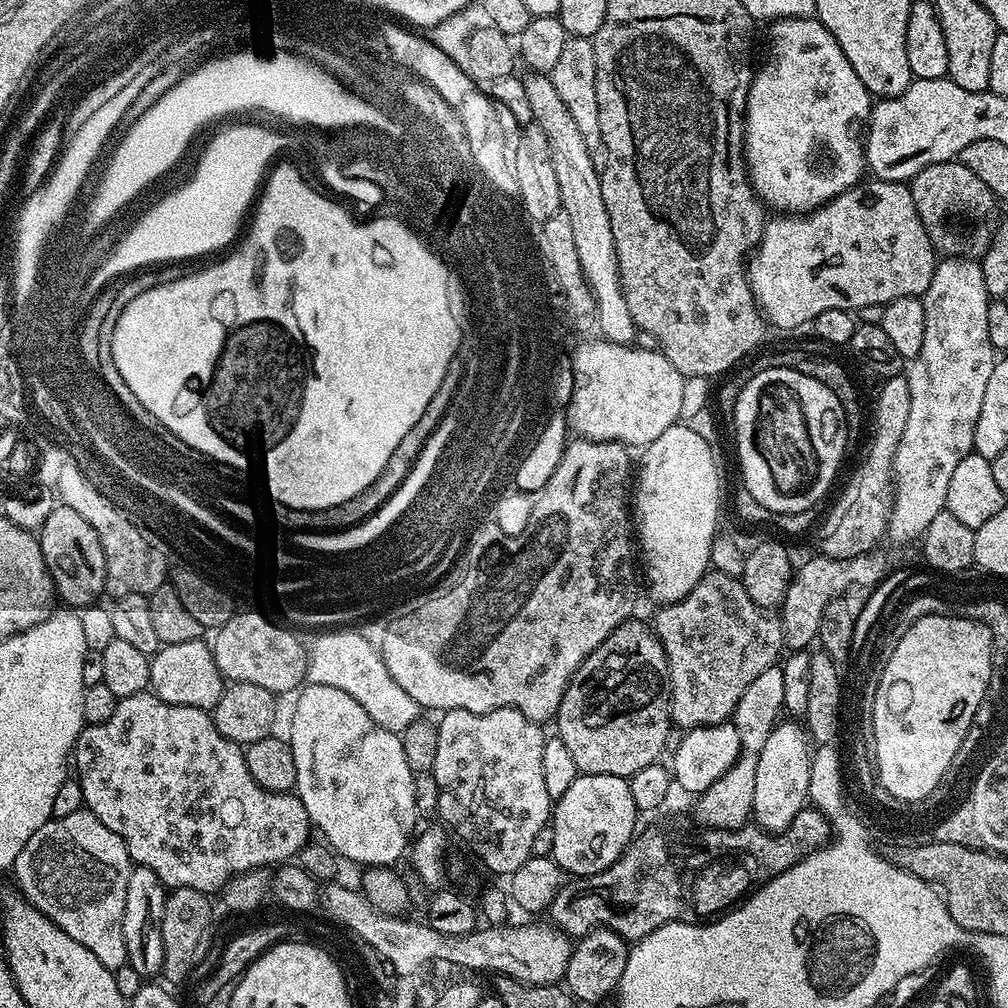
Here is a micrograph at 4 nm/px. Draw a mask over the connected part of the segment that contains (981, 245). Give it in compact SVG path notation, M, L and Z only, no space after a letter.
M956 160L926 166L910 181L914 206L932 247L941 257L962 256L980 258L991 244L994 225L997 223L998 201L982 178Z

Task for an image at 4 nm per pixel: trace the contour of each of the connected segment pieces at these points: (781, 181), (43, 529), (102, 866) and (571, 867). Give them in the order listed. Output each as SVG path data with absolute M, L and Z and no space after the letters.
M811 16L806 18L786 18L785 20L773 20L768 32L768 61L764 65L759 65L758 71L753 75L752 85L748 88L746 103L744 108L744 136L742 135L742 151L744 163L748 169L748 179L752 182L752 188L757 196L769 209L779 210L784 214L807 214L820 208L824 204L829 204L834 197L850 190L854 185L861 183L865 175L866 165L864 163L864 137L866 135L866 121L871 113L874 103L873 97L866 90L862 78L854 74L854 66L846 62L846 54L842 54L842 46L822 26L822 22Z
M57 503L45 524L38 529L38 539L52 583L62 600L64 596L69 609L81 610L105 595L106 554L102 554L102 542L98 542L98 534L94 534L94 526L90 526L86 518L70 510L70 506Z
M81 810L66 814L66 818L47 820L42 830L38 830L38 834L34 834L34 838L30 838L26 846L22 846L22 854L18 854L14 865L15 887L28 903L46 914L50 922L66 930L66 934L70 934L74 942L86 946L86 950L90 950L90 954L94 954L94 958L98 958L102 966L115 970L128 963L122 918L126 910L126 885L130 883L133 867L126 842L122 842L122 838L118 838L114 830L102 826L94 813Z
M578 774L566 794L562 794L562 798L555 801L552 809L550 827L554 830L554 846L551 857L556 861L561 873L569 877L598 874L609 868L628 849L632 837L638 832L636 819L638 813L634 806L634 797L630 794L630 786L625 777L614 774Z

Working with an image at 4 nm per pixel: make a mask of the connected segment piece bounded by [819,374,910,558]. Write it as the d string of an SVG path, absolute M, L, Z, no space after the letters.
M907 375L887 377L883 381L880 393L876 396L876 409L870 412L872 441L868 444L868 453L864 461L856 468L856 473L848 480L848 485L840 492L840 497L832 504L828 517L819 525L819 551L830 558L854 558L866 556L877 547L888 530L888 514L892 510L894 495L892 463L906 431L906 421L910 419L910 386Z

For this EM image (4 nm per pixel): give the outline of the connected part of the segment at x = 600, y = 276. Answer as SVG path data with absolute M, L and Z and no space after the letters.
M528 74L523 77L526 94L530 98L532 119L546 134L548 150L552 153L554 175L558 177L558 194L563 212L570 218L570 227L574 233L574 246L578 249L578 257L582 262L582 274L587 280L590 290L596 299L596 324L600 328L599 335L605 340L613 340L615 344L631 345L637 339L638 329L634 318L630 318L630 309L626 306L626 298L620 285L618 258L614 250L614 230L610 230L610 214L606 214L606 201L602 198L601 169L590 158L590 150L586 146L586 138L582 138L578 126L570 110L566 110L566 102L558 98L558 90L554 90L554 82L544 74Z

